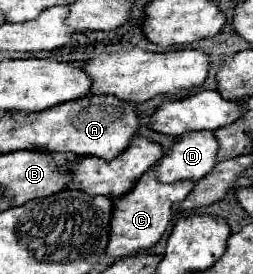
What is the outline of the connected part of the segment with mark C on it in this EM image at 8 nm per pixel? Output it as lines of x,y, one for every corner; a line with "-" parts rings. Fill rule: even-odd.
149,170
141,176
141,180
129,190
129,194
121,198
113,198
113,220
109,222
109,246
105,248
105,254
111,258
123,258
133,256
137,252
143,252
157,244
157,240
167,230
167,224
173,216
173,204
183,202
185,196
191,192
193,182
181,180
175,184
163,184
155,178
155,172

